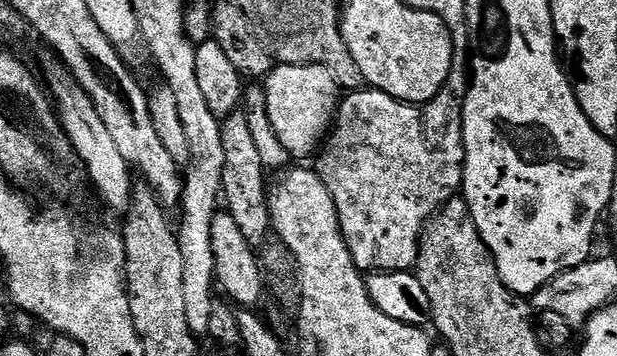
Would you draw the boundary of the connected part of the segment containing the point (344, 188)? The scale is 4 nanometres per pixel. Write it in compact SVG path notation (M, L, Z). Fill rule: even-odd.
M363 88L337 104L328 136L319 146L314 172L322 179L326 191L330 191L330 199L334 199L340 234L361 274L408 271L415 266L424 225L462 189L464 142L460 135L458 105L452 102L448 91L439 93L436 100L427 105L414 106L392 97L374 95L371 88Z

